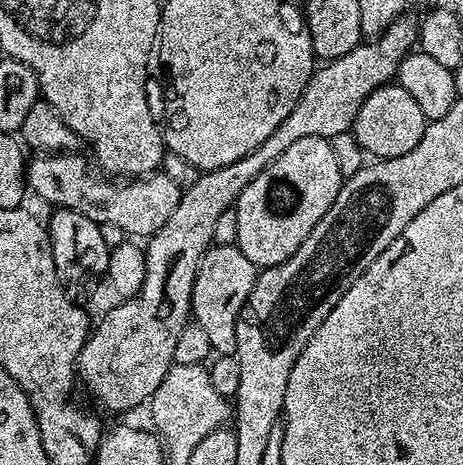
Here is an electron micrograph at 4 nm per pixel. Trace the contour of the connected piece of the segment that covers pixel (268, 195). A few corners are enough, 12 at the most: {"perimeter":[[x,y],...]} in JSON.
{"perimeter":[[299,137],[237,199],[236,247],[287,261],[339,197],[341,159]]}

